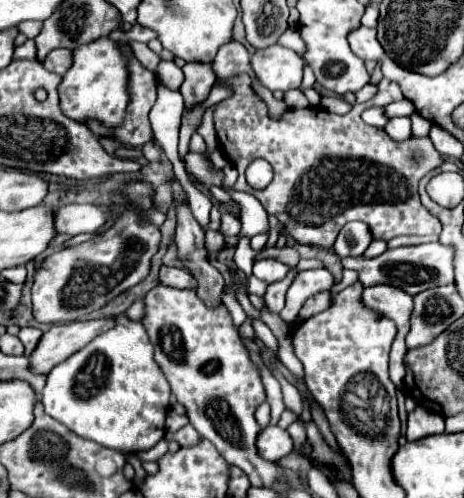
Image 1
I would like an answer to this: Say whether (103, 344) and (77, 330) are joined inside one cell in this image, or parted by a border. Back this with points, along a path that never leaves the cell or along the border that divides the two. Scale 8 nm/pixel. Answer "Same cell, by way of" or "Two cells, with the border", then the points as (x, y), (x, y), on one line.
Two cells, with the border (46, 376), (58, 363), (65, 361), (70, 355), (79, 351), (83, 346), (88, 345), (92, 339), (114, 327), (115, 317)

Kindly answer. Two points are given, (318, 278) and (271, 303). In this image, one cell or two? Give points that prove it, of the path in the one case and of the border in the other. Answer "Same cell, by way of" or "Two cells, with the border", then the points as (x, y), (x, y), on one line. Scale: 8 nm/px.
Two cells, with the border (280, 314), (285, 307), (286, 293), (294, 279), (299, 275), (299, 270)

